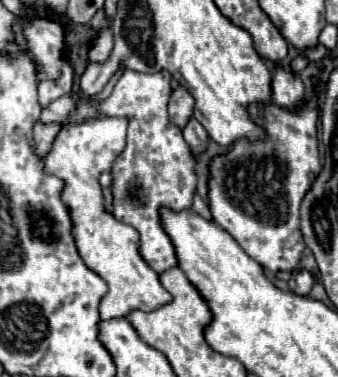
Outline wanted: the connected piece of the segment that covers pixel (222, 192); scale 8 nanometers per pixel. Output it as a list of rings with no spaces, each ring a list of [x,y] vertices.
[[[309,102],[301,108],[299,114],[293,114],[275,104],[267,104],[267,106],[251,104],[249,112],[257,124],[263,124],[267,128],[269,138],[263,142],[239,140],[229,150],[229,154],[213,158],[211,182],[209,182],[209,208],[213,220],[223,230],[227,230],[237,240],[237,244],[263,268],[267,268],[273,274],[279,270],[293,272],[299,266],[301,254],[305,250],[305,242],[299,226],[299,204],[307,194],[307,190],[311,188],[317,174],[321,172],[319,150],[317,150],[317,126],[315,126],[317,108],[315,102]]]

